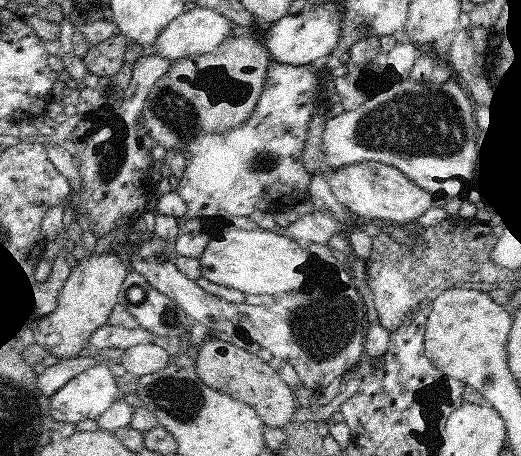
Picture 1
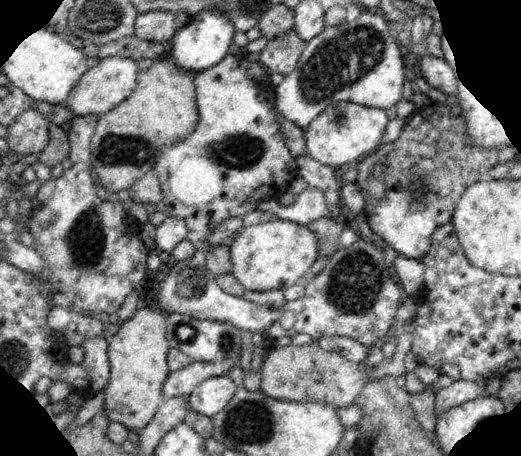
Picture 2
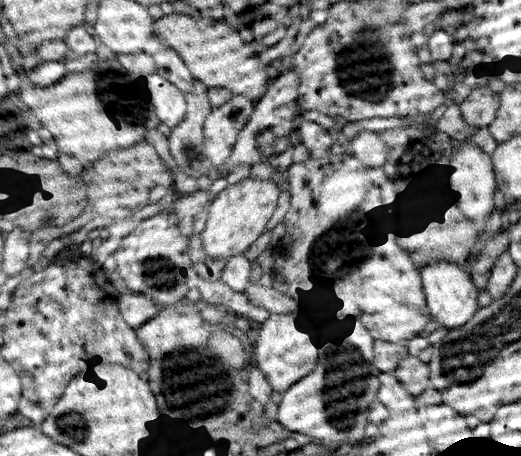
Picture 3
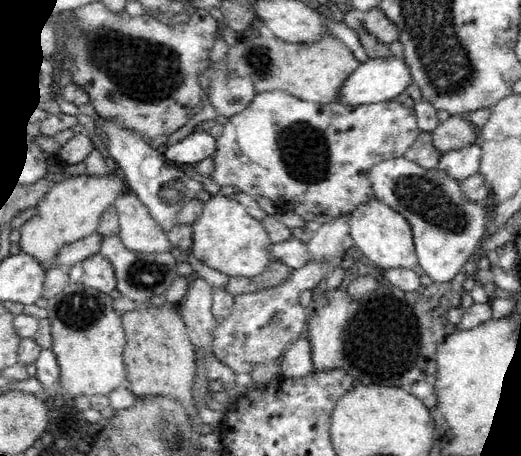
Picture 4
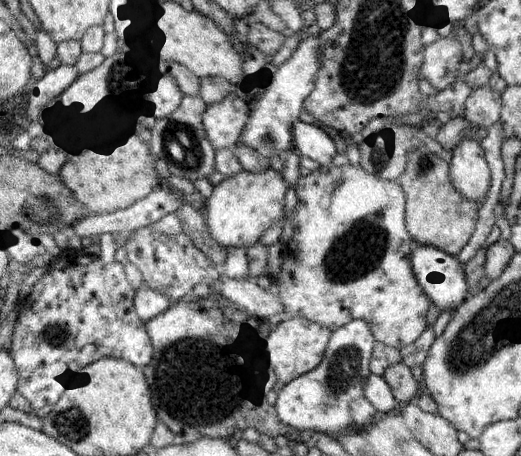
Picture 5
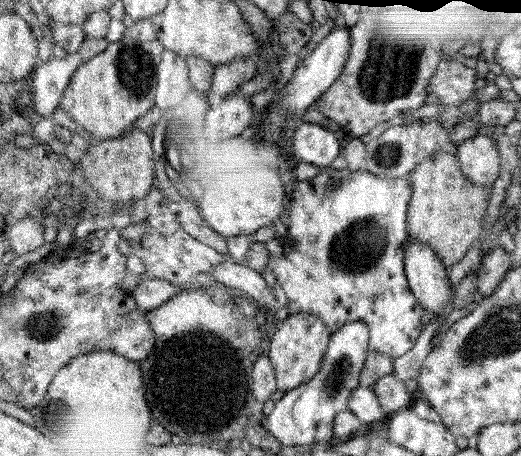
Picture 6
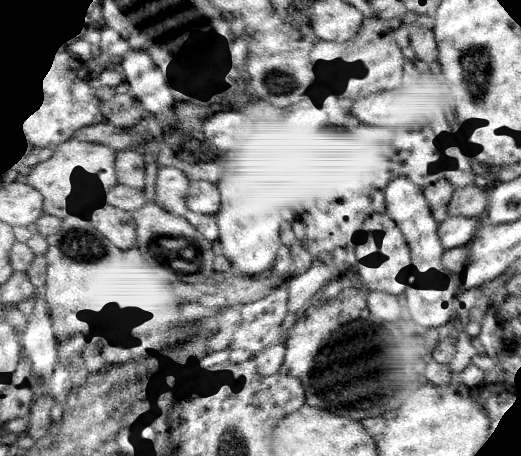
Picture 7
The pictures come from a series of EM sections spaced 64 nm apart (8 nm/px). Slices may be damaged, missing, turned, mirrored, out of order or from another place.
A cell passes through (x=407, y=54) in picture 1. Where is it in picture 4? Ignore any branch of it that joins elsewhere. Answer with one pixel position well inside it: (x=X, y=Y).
(x=461, y=163)

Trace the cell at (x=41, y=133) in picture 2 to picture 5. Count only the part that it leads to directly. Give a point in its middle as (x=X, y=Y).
(x=483, y=109)

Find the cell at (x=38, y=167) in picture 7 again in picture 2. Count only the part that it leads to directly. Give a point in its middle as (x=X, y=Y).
(x=137, y=355)

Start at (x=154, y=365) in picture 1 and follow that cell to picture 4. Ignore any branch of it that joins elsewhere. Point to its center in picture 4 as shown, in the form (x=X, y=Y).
(x=96, y=271)

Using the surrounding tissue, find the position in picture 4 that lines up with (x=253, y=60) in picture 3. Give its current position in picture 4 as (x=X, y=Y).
(x=92, y=175)

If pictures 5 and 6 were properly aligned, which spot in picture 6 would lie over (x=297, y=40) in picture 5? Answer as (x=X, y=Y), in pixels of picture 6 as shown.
(x=324, y=33)

